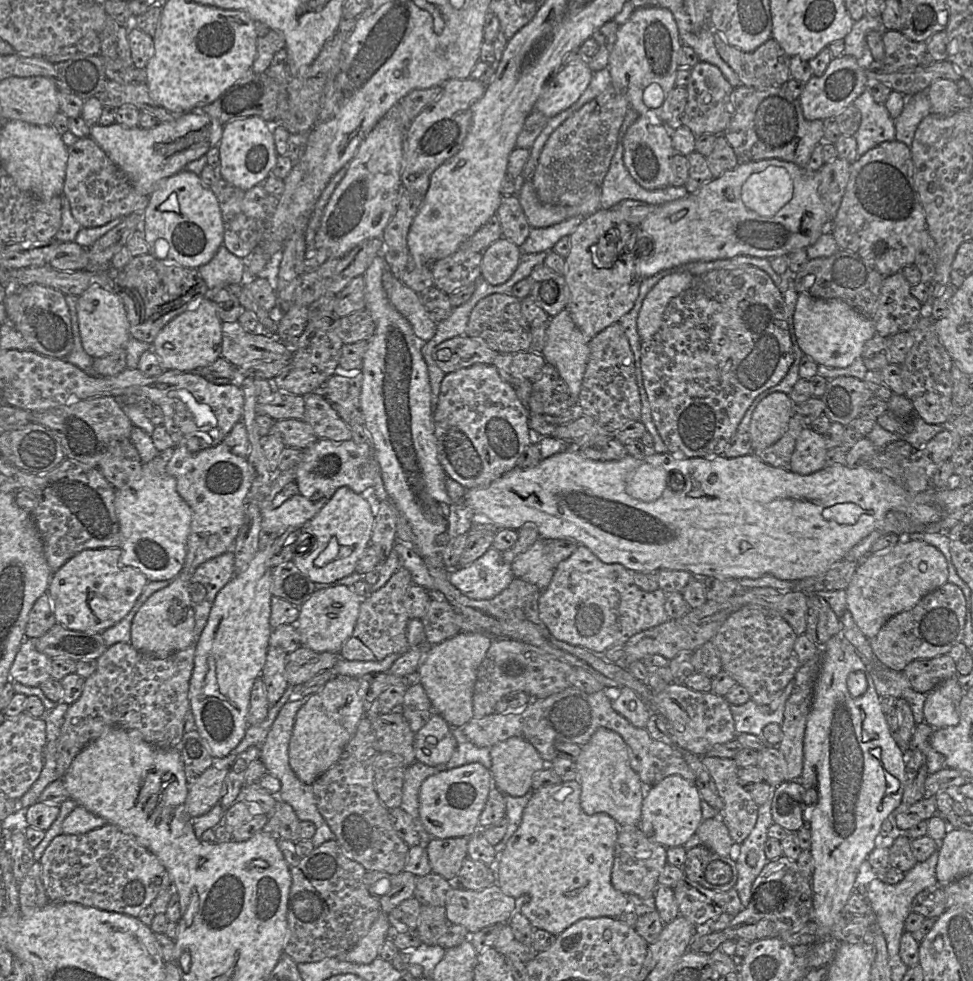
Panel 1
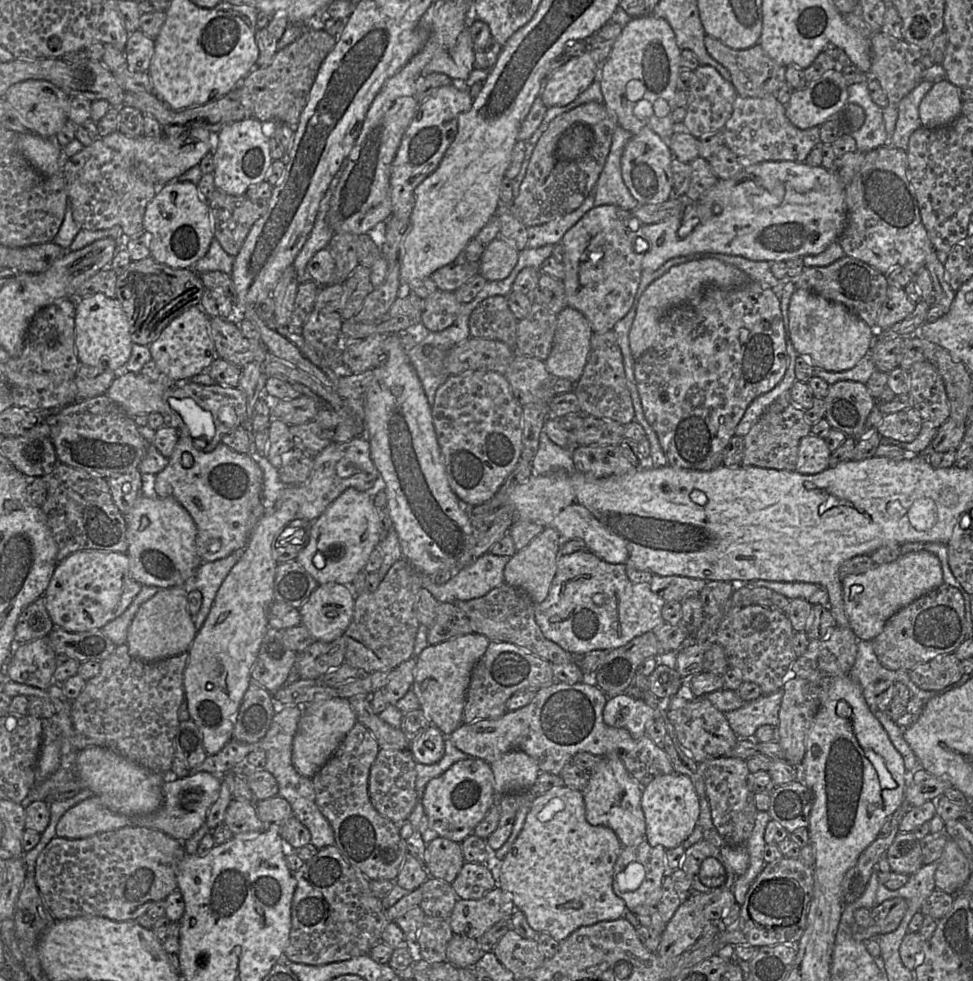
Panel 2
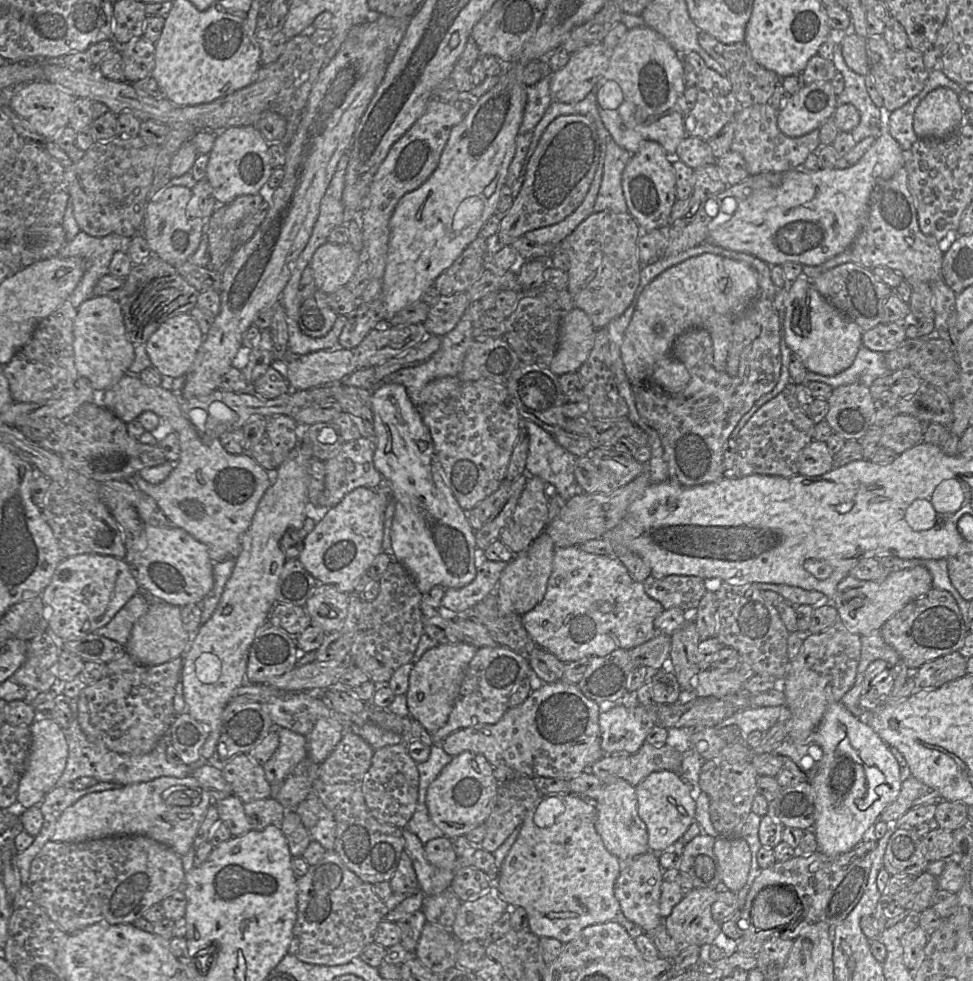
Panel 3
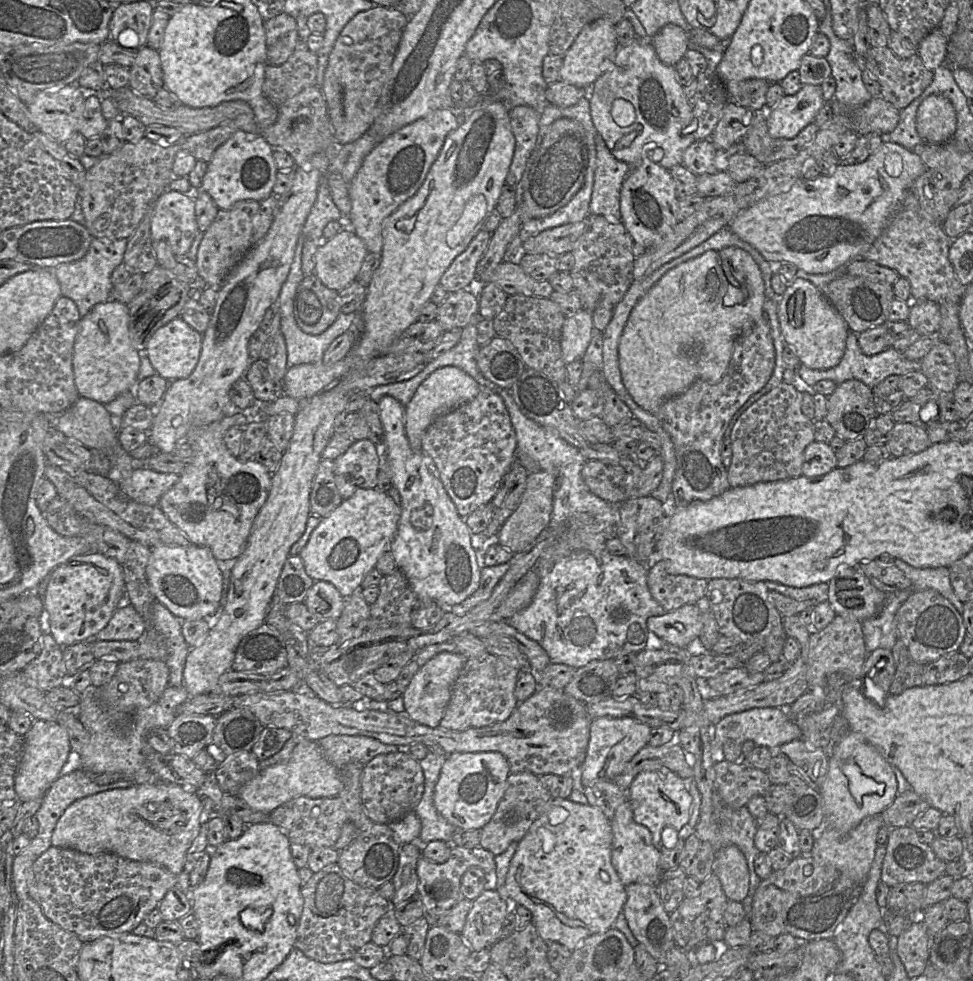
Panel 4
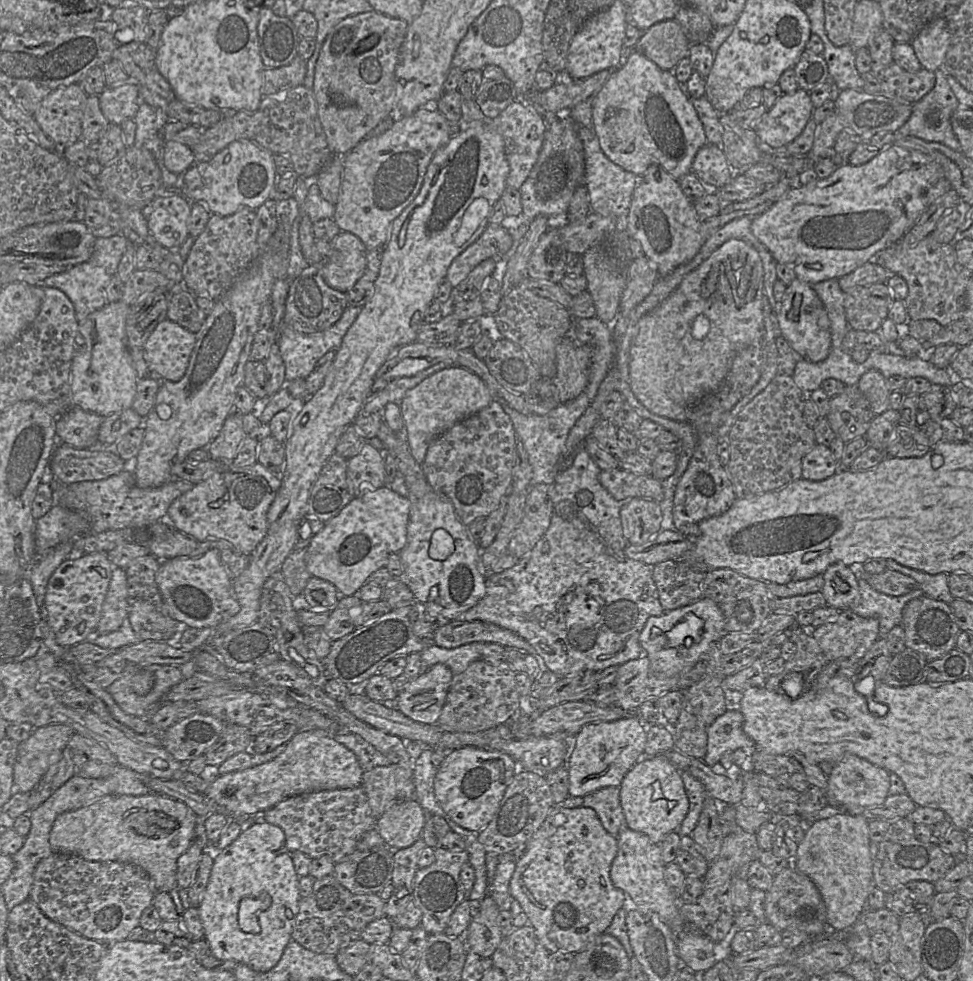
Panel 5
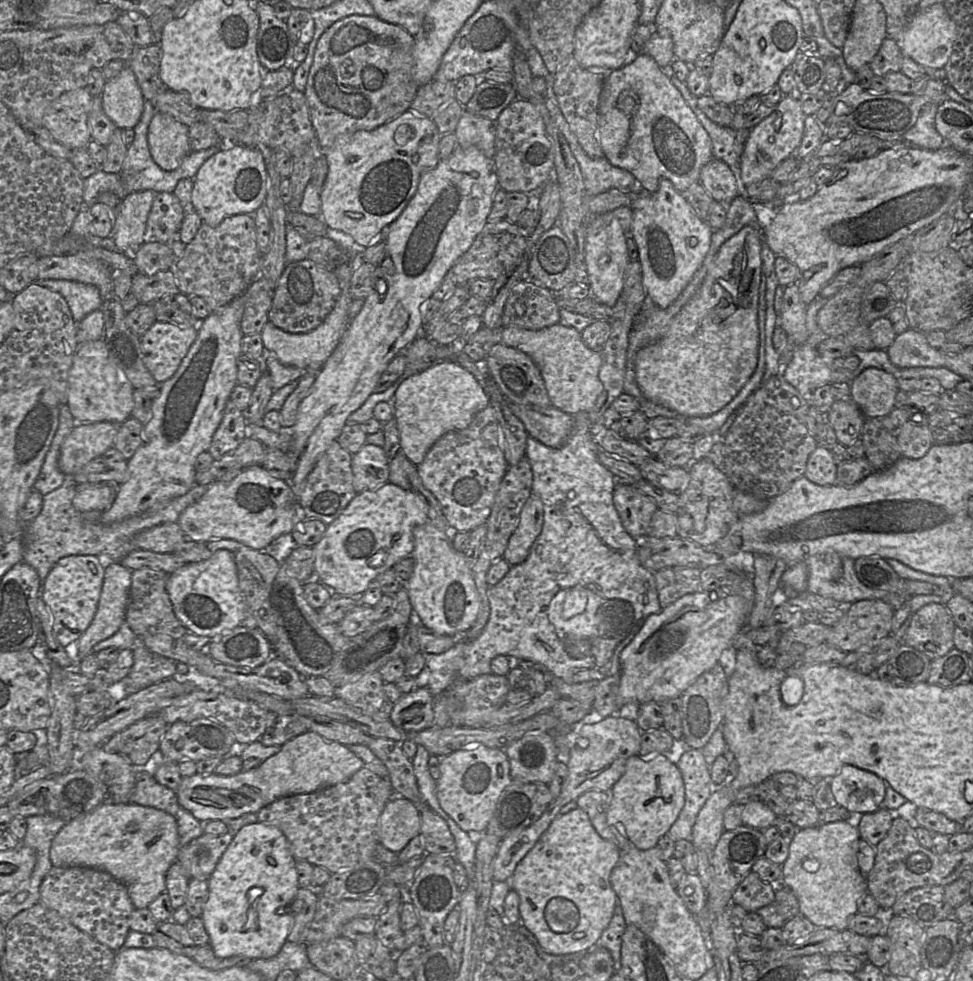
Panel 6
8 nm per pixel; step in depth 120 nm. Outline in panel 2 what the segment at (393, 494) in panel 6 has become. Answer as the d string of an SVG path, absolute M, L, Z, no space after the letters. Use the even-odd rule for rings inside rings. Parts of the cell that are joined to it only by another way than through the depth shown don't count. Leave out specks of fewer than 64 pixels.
M347 488L338 496L315 521L310 521L310 537L299 552L296 561L320 584L334 582L345 585L352 583L357 574L364 570L372 551L380 543L379 516L368 492Z

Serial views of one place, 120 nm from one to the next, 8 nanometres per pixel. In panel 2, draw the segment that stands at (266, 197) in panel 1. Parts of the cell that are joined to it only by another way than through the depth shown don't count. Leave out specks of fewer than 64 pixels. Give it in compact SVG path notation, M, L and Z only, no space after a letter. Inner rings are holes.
M216 188L207 202L214 237L229 255L236 256L253 224L266 212L268 200L233 196Z

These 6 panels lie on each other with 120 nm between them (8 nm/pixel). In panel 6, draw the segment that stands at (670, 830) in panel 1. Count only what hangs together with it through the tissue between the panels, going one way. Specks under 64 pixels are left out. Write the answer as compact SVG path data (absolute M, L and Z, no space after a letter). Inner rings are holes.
M663 754L650 757L631 756L625 764L625 772L613 785L611 802L607 812L607 823L615 827L621 835L640 850L647 850L657 846L659 839L666 835L677 819L685 802L684 782L678 767Z

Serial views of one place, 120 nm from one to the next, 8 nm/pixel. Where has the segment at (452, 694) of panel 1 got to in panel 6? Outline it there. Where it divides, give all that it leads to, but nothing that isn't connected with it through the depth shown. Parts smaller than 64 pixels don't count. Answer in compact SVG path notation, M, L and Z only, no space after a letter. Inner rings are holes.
M415 688L401 695L394 704L389 720L405 731L421 731L432 726L434 696L428 688Z

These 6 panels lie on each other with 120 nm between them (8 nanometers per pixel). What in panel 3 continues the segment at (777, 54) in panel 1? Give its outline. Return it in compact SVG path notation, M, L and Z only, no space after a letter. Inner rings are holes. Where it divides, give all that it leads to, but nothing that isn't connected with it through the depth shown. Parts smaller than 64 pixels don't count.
M699 31L698 42L700 46L726 70L726 77L731 83L734 95L740 106L767 103L781 78L771 70L758 64L748 45L745 42L724 44L710 34Z

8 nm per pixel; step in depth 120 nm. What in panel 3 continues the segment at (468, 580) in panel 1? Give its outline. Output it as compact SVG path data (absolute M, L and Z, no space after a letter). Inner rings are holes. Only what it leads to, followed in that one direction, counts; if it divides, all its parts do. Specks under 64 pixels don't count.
M486 560L477 568L474 580L461 588L447 588L441 607L461 613L487 597L496 587L502 572L508 565L505 561Z

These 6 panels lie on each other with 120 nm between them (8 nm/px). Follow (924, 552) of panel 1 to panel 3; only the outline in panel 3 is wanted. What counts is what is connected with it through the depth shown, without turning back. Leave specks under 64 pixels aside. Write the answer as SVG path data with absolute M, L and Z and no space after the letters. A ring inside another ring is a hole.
M922 566L892 571L881 582L860 580L847 575L837 586L833 605L837 609L839 620L852 633L864 636L880 630L891 616L930 589L932 589L932 576L929 570Z

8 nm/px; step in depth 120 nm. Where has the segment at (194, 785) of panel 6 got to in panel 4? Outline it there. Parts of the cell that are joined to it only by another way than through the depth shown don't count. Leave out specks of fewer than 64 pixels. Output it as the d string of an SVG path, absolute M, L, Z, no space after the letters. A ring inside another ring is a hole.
M297 739L297 744L287 761L261 770L241 787L237 797L245 801L251 809L270 814L294 798L333 798L338 796L342 789L339 769L326 760L317 742Z

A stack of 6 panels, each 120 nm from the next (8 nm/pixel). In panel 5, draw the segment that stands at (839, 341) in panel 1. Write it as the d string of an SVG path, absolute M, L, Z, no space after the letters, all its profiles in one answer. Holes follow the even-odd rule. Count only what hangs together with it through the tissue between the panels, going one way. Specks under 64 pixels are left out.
M795 278L787 287L781 304L777 303L778 333L791 345L797 358L810 362L825 360L831 349L830 320L823 302L813 287Z

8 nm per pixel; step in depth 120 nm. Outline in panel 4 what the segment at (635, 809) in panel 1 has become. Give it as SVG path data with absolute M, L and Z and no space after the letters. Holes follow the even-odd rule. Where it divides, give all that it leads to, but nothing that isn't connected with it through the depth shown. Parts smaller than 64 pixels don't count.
M628 799L621 803L611 820L613 833L611 863L623 885L633 883L658 885L660 875L660 852L653 843L648 828L635 822L631 804Z

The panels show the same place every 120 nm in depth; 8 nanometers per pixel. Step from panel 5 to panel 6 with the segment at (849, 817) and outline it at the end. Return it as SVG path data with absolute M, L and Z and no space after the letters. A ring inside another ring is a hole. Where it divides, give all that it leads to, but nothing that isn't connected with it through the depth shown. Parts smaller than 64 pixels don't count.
M845 820L798 829L789 844L788 857L781 866L781 883L796 896L799 903L799 915L807 918L816 928L847 930L849 920L857 914L858 901L867 892L867 880L858 866L859 841L860 834L855 823Z

